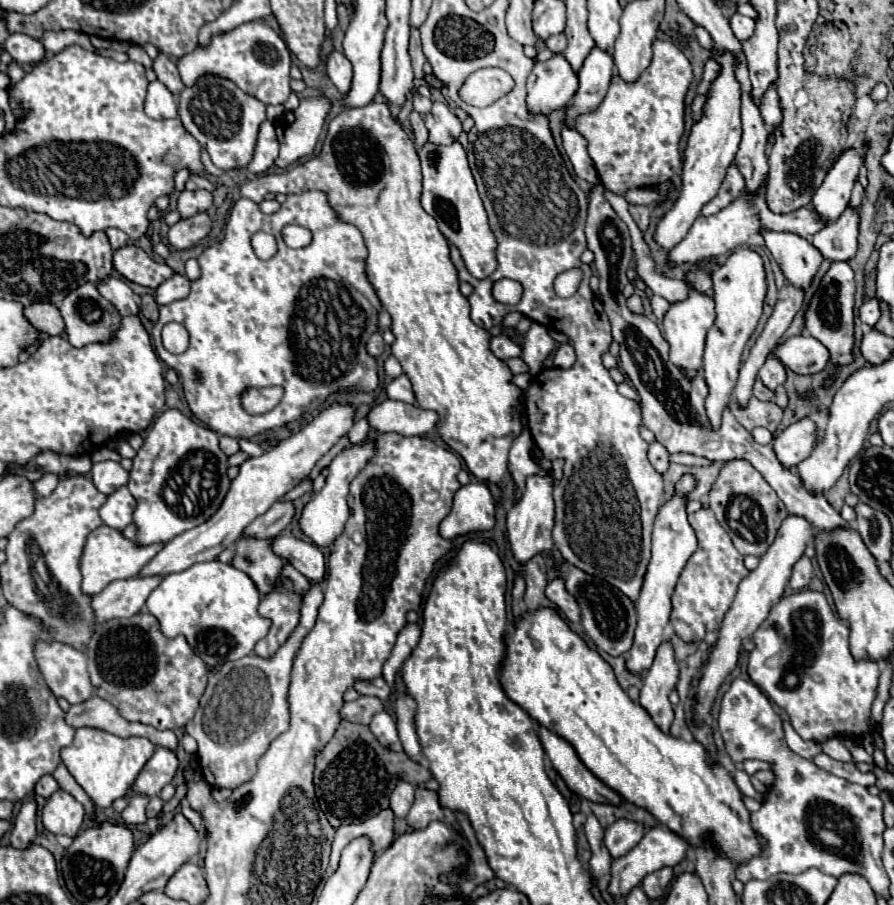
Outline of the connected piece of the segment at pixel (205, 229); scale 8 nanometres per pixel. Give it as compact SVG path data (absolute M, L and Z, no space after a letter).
M201 212L187 220L179 220L175 226L169 228L167 244L175 250L187 250L195 246L199 240L203 240L211 230L211 218L209 214Z

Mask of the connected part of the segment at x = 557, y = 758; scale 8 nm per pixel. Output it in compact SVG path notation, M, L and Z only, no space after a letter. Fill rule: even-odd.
M539 726L537 730L541 744L553 764L553 768L561 774L567 786L577 792L579 796L591 802L607 802L607 804L621 804L621 796L603 784L577 756L575 748L555 732Z

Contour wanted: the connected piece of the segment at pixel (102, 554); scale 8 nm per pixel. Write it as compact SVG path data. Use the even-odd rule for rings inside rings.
M99 526L97 530L93 530L87 538L85 544L85 552L81 558L81 572L83 572L83 584L81 590L87 596L93 596L97 592L101 592L107 584L115 582L115 580L125 580L125 578L133 578L141 572L141 568L163 548L163 544L153 544L153 546L143 546L139 548L133 540L127 540L119 530L113 530L109 526Z

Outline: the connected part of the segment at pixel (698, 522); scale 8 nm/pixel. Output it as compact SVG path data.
M701 508L695 514L689 514L689 524L697 532L699 548L687 560L675 592L671 596L671 624L675 632L685 642L701 642L705 632L717 630L725 612L731 608L739 582L749 574L743 566L743 556L735 550L729 534L717 524L717 518L709 508Z

